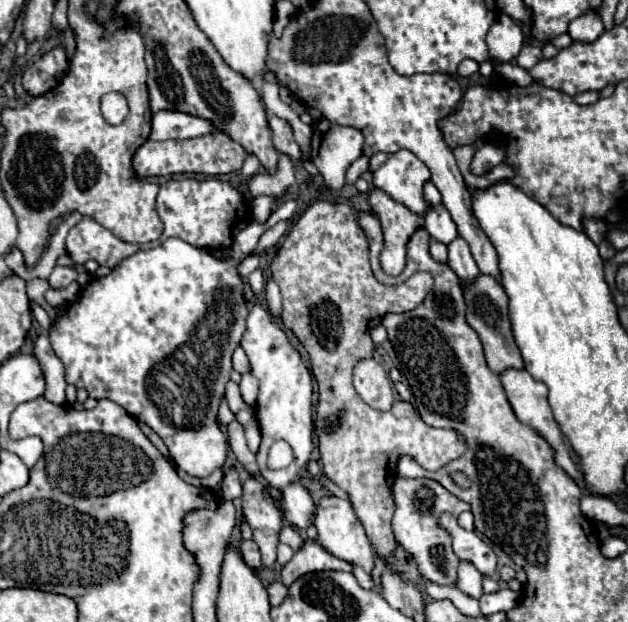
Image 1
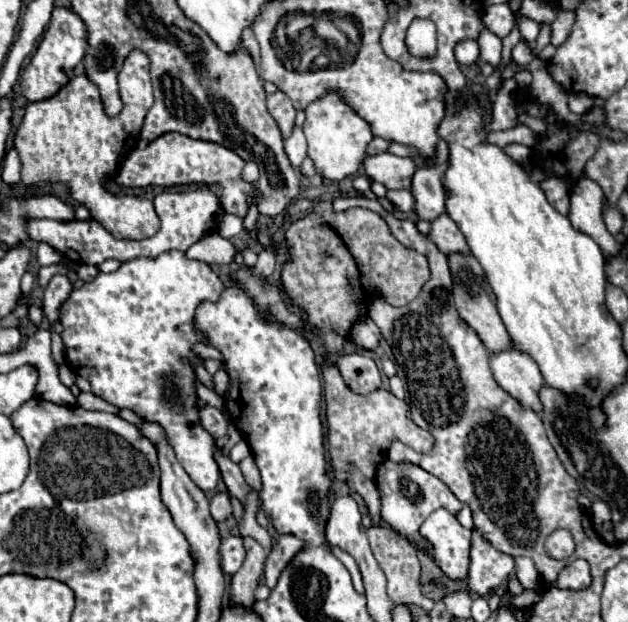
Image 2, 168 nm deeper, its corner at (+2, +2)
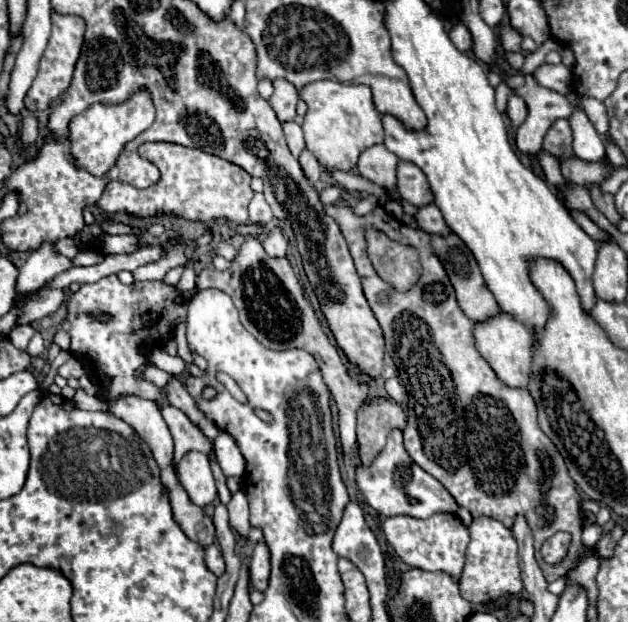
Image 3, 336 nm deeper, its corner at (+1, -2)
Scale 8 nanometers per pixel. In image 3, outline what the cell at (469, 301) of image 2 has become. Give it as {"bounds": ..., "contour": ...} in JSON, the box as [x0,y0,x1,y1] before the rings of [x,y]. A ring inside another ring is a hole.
{"bounds":[432,233,500,323],"contour":[[[450,233],[448,237],[432,235],[432,247],[434,247],[434,253],[436,253],[438,259],[442,261],[444,269],[446,269],[446,273],[448,273],[452,285],[454,285],[456,299],[458,299],[458,305],[460,305],[460,309],[464,311],[464,315],[466,315],[470,321],[474,321],[474,323],[484,323],[484,321],[496,317],[498,311],[500,311],[500,309],[498,309],[498,303],[496,303],[494,295],[490,293],[490,289],[486,287],[484,277],[482,277],[482,273],[480,273],[480,269],[478,269],[478,263],[476,263],[476,259],[474,259],[472,251],[466,247],[466,243],[464,243],[458,235],[454,235],[454,233]]]}

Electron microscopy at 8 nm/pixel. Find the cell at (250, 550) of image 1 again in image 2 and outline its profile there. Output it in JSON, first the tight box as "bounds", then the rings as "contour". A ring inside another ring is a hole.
{"bounds":[219,537,245,575],"contour":[[[227,537],[221,541],[219,547],[221,553],[221,571],[223,575],[233,575],[235,571],[239,571],[243,559],[245,559],[245,549],[243,549],[243,539],[241,537]]]}

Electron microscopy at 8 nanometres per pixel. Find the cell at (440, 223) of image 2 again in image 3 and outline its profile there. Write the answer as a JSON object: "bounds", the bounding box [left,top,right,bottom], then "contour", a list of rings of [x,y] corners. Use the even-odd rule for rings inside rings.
{"bounds":[416,205,450,237],"contour":[[[436,205],[420,207],[416,213],[416,221],[418,221],[418,227],[422,231],[428,231],[430,235],[442,235],[442,237],[450,235],[450,229]]]}

